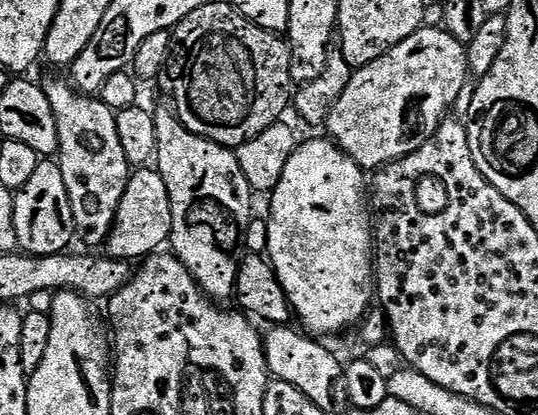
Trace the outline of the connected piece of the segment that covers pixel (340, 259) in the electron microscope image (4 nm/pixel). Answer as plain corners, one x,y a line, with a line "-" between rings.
330,137
323,139
311,139
308,143
300,142
295,148
293,157
289,157
289,165
285,165
285,173
281,173
281,181
270,192
271,216
266,216
268,225
268,247
266,254
269,256
271,268
279,279
281,289
285,289
287,300
291,303
291,309
296,320
300,319
302,330
315,337
323,335
335,335
346,327
354,328
367,314
373,303
373,224
369,218
369,207
365,202
365,179
363,183
364,168
358,167
344,151
340,149
335,140

